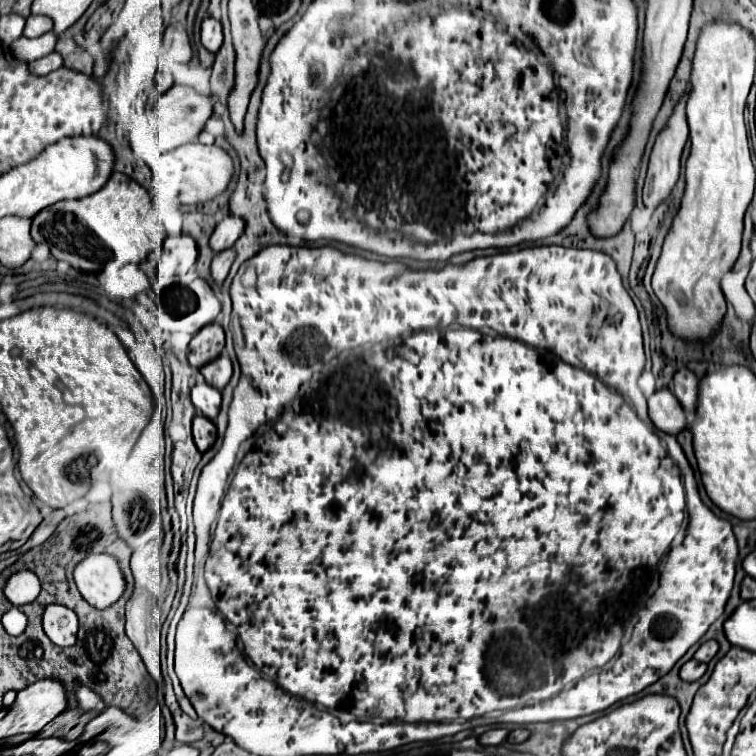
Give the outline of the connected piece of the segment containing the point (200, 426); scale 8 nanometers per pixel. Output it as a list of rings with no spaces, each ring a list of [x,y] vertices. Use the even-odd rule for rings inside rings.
[[[196,415],[196,417],[194,417],[192,431],[194,431],[196,447],[198,447],[202,453],[216,441],[216,425],[214,425],[210,419],[206,419],[204,415]]]

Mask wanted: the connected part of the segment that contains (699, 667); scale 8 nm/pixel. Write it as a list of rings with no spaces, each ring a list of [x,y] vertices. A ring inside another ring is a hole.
[[[696,659],[686,661],[686,663],[682,665],[682,669],[680,669],[680,677],[682,677],[684,681],[696,681],[696,679],[700,679],[704,673],[706,673],[706,663],[700,663],[700,661],[696,661]]]

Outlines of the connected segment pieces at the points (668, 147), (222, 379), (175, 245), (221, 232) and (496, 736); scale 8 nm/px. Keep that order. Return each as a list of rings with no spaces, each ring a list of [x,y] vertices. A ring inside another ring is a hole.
[[[688,87],[684,91],[684,95],[680,97],[680,101],[676,103],[676,107],[674,107],[668,123],[658,133],[656,143],[652,147],[650,163],[648,163],[648,173],[646,173],[646,183],[644,183],[644,193],[642,193],[642,203],[648,209],[656,209],[670,195],[672,187],[678,181],[678,175],[680,175],[680,155],[682,155],[682,149],[684,149],[686,141],[688,141],[688,123],[686,123],[686,113],[684,113],[686,101],[688,101]]]
[[[222,353],[218,359],[210,361],[204,367],[200,367],[200,373],[204,375],[208,385],[212,385],[212,387],[222,391],[226,387],[226,383],[230,381],[230,377],[232,377],[232,363],[230,363],[228,355]]]
[[[180,235],[180,237],[168,237],[164,241],[164,253],[162,253],[162,265],[172,267],[174,271],[190,271],[196,263],[198,249],[196,241],[190,235]]]
[[[226,215],[214,229],[212,237],[210,237],[210,247],[220,253],[224,249],[230,249],[238,239],[240,235],[244,233],[244,227],[246,227],[246,221],[242,217],[236,217],[236,215]]]
[[[490,729],[490,731],[482,733],[478,737],[478,741],[480,741],[480,745],[500,745],[506,739],[506,735],[508,735],[506,729]]]

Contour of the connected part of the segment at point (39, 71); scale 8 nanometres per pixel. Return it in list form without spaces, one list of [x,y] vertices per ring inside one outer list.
[[[54,51],[54,53],[50,53],[50,55],[46,55],[46,57],[30,63],[30,65],[32,65],[32,71],[36,75],[48,75],[50,71],[54,71],[54,69],[58,69],[62,65],[62,57]]]

